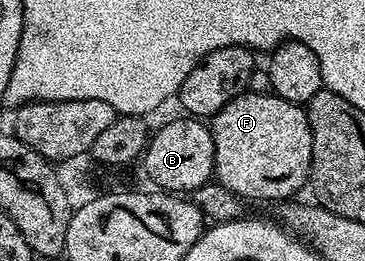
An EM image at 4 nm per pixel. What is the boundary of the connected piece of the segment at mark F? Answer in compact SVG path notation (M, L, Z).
M249 91L234 97L212 118L214 134L214 177L221 188L236 196L254 201L281 203L293 198L310 180L312 163L312 131L301 104L275 97L273 92L254 94Z

